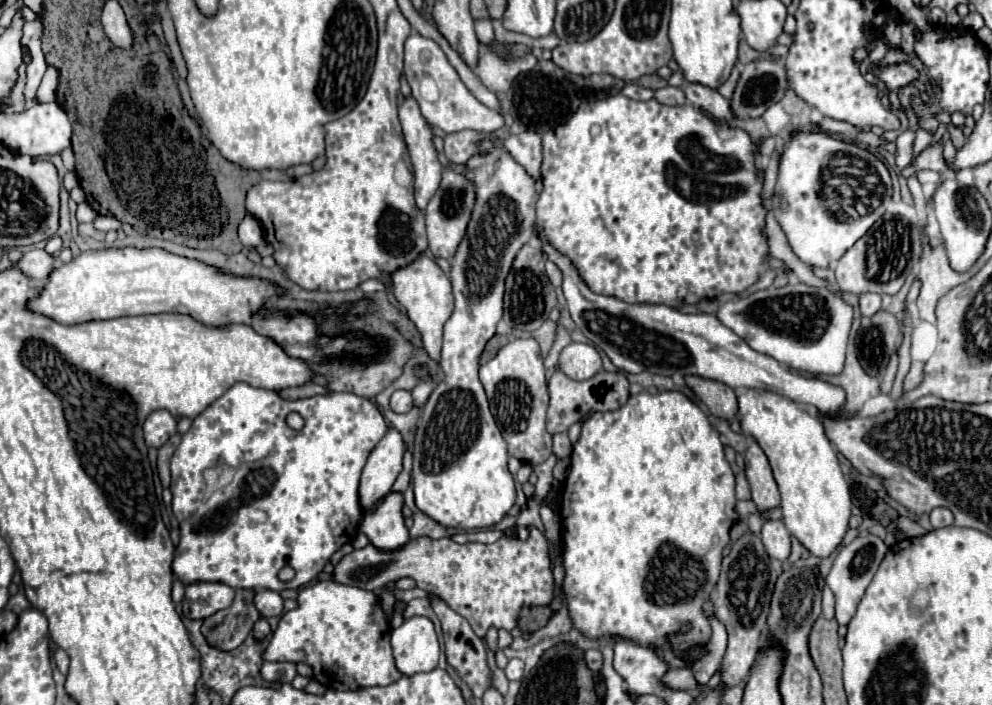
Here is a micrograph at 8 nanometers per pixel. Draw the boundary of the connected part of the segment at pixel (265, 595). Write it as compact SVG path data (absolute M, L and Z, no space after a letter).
M258 590L256 598L254 598L254 604L256 608L260 610L260 614L264 618L270 618L270 616L280 616L282 614L282 596L278 592L272 592L272 590Z

